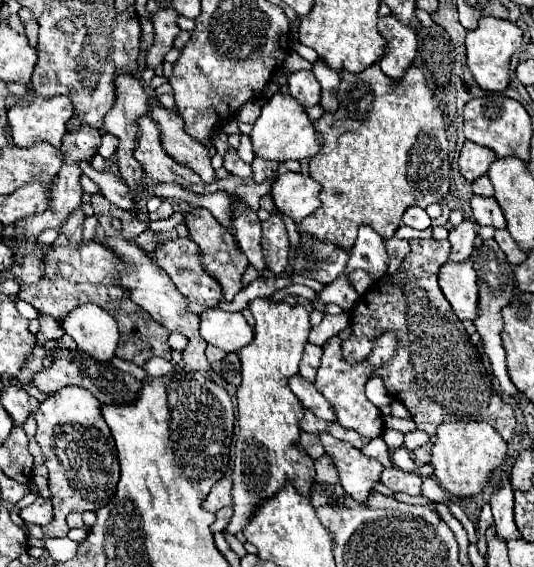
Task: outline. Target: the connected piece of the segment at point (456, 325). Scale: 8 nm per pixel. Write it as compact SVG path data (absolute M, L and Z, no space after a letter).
M430 238L422 244L418 240L410 240L410 248L410 254L404 258L396 274L382 276L364 296L358 298L350 312L352 336L342 342L342 356L348 364L356 366L366 360L376 338L384 330L394 332L398 338L396 354L388 364L376 368L372 376L382 378L388 394L408 408L416 428L430 434L430 442L414 450L414 458L418 462L430 462L436 428L450 420L488 422L504 442L508 442L516 424L514 410L500 402L492 382L486 380L488 372L476 354L476 346L466 334L462 322L450 310L450 304L438 286L438 272L448 260L450 242Z

